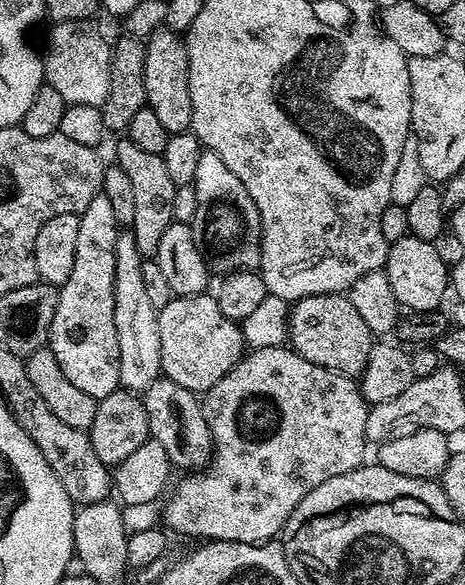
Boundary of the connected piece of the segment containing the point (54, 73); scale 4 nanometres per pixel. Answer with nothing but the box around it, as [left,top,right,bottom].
[43,20,112,107]

